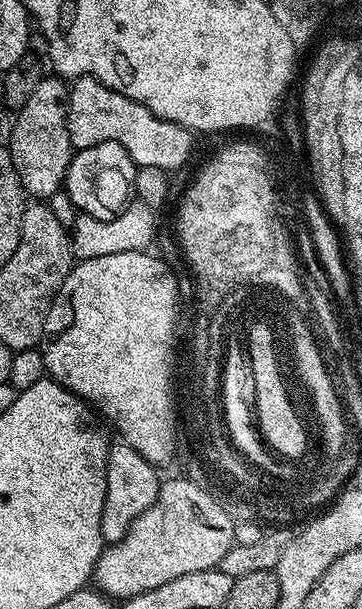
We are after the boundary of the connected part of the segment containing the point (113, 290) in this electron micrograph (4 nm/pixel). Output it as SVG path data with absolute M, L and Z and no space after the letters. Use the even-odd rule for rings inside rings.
M124 251L87 261L79 260L54 296L40 346L49 380L60 383L93 406L111 426L114 424L118 428L122 436L119 438L125 444L140 451L140 455L144 455L144 459L155 467L166 465L163 458L170 453L173 440L167 360L170 353L170 321L174 321L174 297L174 282L170 273L162 268L157 256L151 252Z

